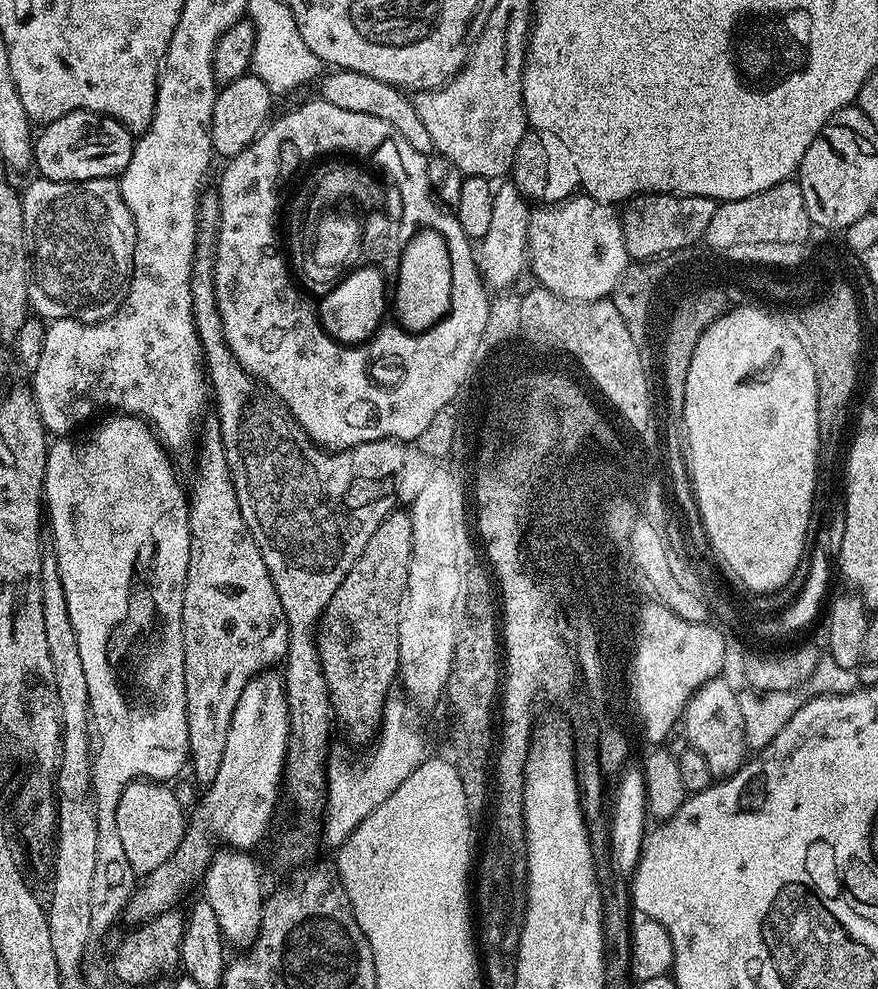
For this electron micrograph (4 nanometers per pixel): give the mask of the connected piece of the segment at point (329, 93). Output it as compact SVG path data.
M332 70L329 73L328 77L325 75L319 81L319 84L321 83L320 92L318 92L319 99L331 102L333 106L338 106L342 110L354 110L354 114L374 114L374 118L382 118L382 122L390 122L390 126L394 126L396 133L406 138L406 142L410 142L410 146L418 150L418 154L427 157L433 155L434 141L430 139L430 134L426 131L426 122L422 122L415 103L409 97L407 100L404 97L407 95L396 85L387 84L378 78L370 78L361 72Z

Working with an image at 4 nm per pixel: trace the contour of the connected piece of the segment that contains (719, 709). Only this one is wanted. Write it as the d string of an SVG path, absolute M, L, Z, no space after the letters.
M720 683L705 684L694 693L692 701L684 709L682 719L686 724L686 733L689 734L689 745L706 758L713 777L727 778L746 763L750 749L744 733L739 693L730 685Z

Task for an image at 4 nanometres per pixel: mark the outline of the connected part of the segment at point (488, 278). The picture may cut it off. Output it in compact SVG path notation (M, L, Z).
M500 182L494 188L494 207L490 230L478 242L480 275L489 289L508 288L529 267L528 217L530 204L523 192L512 182Z

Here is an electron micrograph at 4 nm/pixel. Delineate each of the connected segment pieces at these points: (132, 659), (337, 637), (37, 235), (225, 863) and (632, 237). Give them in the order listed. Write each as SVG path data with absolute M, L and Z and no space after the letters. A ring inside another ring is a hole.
M112 414L109 415L109 420L104 420L92 433L89 434L85 440L80 440L75 444L72 441L72 438L60 438L55 441L49 447L48 457L46 458L46 474L44 475L44 502L43 507L46 509L46 524L52 527L52 548L51 551L56 557L59 568L59 578L62 580L63 596L66 598L66 608L67 614L70 618L71 629L75 632L75 638L78 643L78 654L81 655L82 670L84 670L87 684L87 696L88 696L88 709L89 709L89 721L91 727L93 728L95 737L96 734L100 740L97 738L97 744L94 750L94 757L92 759L92 774L91 774L91 789L93 794L93 804L95 806L95 821L97 823L97 849L95 850L94 858L94 871L93 871L93 881L90 885L90 930L91 934L95 939L102 937L114 924L114 922L122 916L127 911L127 906L129 904L130 898L133 896L134 892L138 887L138 875L137 873L130 868L130 863L124 853L123 845L119 837L118 831L118 822L117 822L117 806L118 802L121 800L121 794L124 792L126 785L133 782L133 780L138 779L147 779L153 782L170 782L168 780L176 777L184 767L187 767L189 763L189 726L188 726L188 703L186 702L185 696L185 652L184 652L184 639L182 638L182 597L185 594L185 582L186 582L186 573L189 570L190 562L190 518L188 517L190 511L190 500L186 495L186 488L180 485L180 480L176 477L176 468L172 465L172 460L170 457L169 449L165 448L163 444L160 443L160 439L157 438L156 433L140 419L139 416L130 416L127 414Z
M393 510L374 530L366 550L354 562L350 574L342 580L342 586L334 592L318 625L316 648L320 651L322 674L330 694L330 702L335 719L348 731L348 736L356 744L367 745L376 739L383 722L383 710L392 688L400 674L400 655L398 654L398 626L400 611L404 608L404 596L408 592L408 575L412 557L412 518L407 511Z
M36 178L36 181L29 186L28 189L23 189L22 203L24 205L24 239L28 246L28 259L30 261L30 279L28 282L28 303L31 311L37 317L43 318L45 321L51 322L53 320L82 320L86 324L94 324L98 320L105 320L108 316L112 316L118 310L118 306L122 306L122 302L128 293L128 287L132 281L132 263L134 262L134 246L136 245L136 227L134 226L134 218L130 214L130 206L126 206L126 202L120 193L120 185L115 179L109 178L107 180L79 180L78 182L70 182L69 184L59 184L57 180L45 180L43 178Z
M224 848L217 851L204 873L202 881L203 897L210 902L214 916L218 918L220 932L229 945L251 947L261 926L264 893L255 862L249 853L241 849Z
M646 192L631 197L622 208L629 257L636 262L654 260L669 252L699 245L706 234L706 226L710 226L710 218L714 218L716 206L717 201L705 196L674 196L671 192Z

